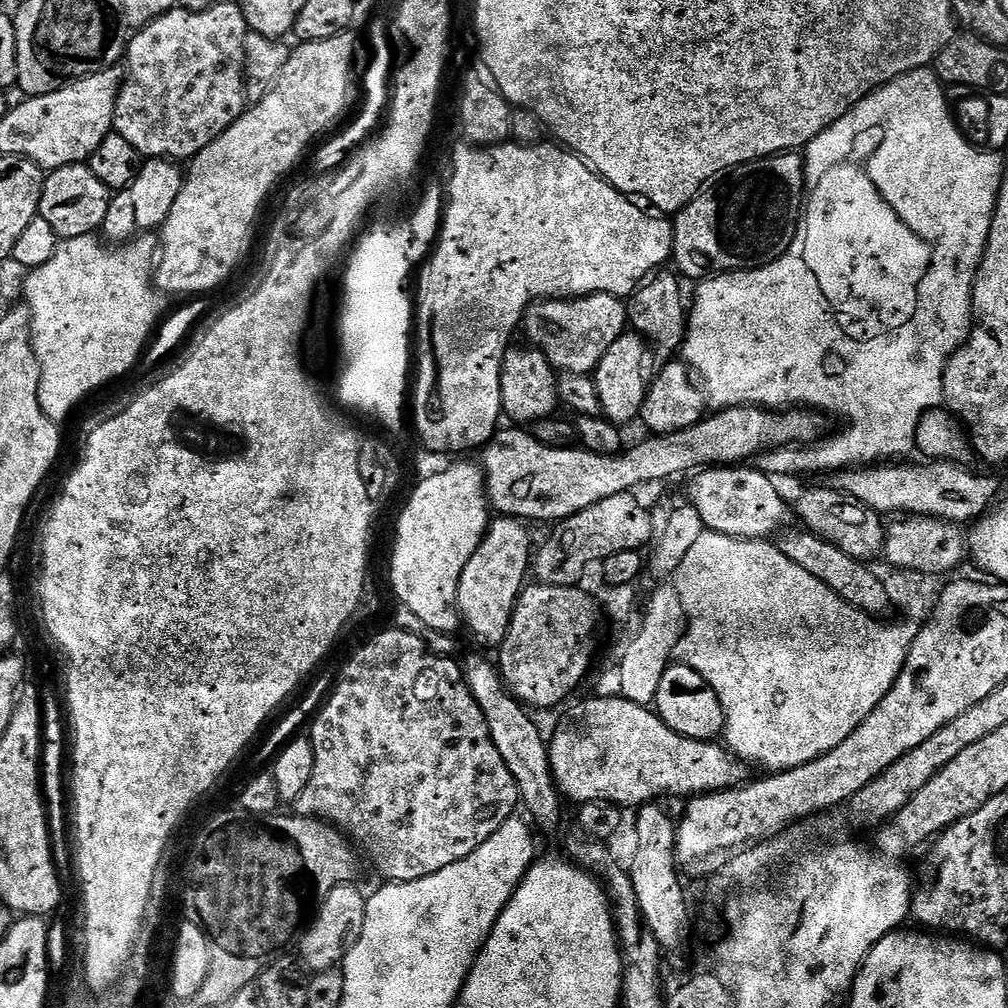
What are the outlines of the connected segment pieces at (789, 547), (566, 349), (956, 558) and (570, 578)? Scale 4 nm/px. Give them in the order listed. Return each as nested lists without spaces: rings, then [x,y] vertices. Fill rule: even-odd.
[[[785,527],[774,540],[777,553],[787,563],[806,570],[806,574],[814,574],[814,578],[818,578],[818,582],[834,590],[838,598],[842,598],[852,608],[866,612],[873,618],[883,617],[884,611],[893,607],[889,595],[886,594],[886,588],[880,581],[880,576],[872,573],[867,563],[852,560],[850,554],[842,554],[838,546],[830,546],[830,542],[818,538],[803,527],[795,527]]]
[[[596,292],[593,296],[538,300],[525,310],[522,324],[525,329],[528,327],[528,336],[532,339],[529,341],[546,354],[553,368],[587,376],[595,373],[598,362],[602,362],[602,354],[606,354],[606,350],[610,350],[610,346],[614,346],[616,339],[623,336],[629,327],[628,305],[621,297],[605,292]]]
[[[901,515],[893,524],[887,525],[884,534],[883,559],[888,559],[893,569],[904,569],[907,572],[918,571],[932,577],[943,577],[943,572],[952,572],[963,560],[966,560],[966,532],[961,525],[950,520],[939,520],[933,516]]]
[[[632,492],[614,494],[614,498],[602,498],[602,502],[594,502],[586,510],[574,514],[569,520],[561,520],[555,525],[556,528],[548,536],[548,541],[544,545],[537,547],[534,552],[534,559],[530,564],[530,572],[539,583],[550,586],[576,586],[581,583],[580,571],[587,564],[602,562],[614,554],[622,554],[626,550],[643,549],[643,544],[653,539],[654,523],[647,507],[640,505],[640,500]]]

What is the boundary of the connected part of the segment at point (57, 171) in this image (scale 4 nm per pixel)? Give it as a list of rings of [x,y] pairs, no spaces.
[[[87,163],[53,168],[44,177],[38,215],[50,222],[54,234],[59,236],[61,241],[91,236],[103,229],[106,210],[110,210],[112,198],[113,193],[102,182],[98,182],[98,178],[94,178]]]

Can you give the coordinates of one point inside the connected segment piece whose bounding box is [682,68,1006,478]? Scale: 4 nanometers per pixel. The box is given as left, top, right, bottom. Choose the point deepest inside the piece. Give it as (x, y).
(859, 318)

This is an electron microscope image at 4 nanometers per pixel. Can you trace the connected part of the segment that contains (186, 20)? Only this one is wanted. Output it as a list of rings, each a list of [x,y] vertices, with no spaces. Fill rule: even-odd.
[[[221,2],[218,6],[210,6],[210,10],[198,10],[197,12],[177,6],[166,14],[162,14],[162,18],[158,18],[154,22],[147,24],[145,28],[139,29],[139,31],[133,35],[136,37],[134,37],[133,40],[131,37],[126,44],[126,64],[128,60],[128,72],[126,68],[126,75],[123,77],[120,85],[120,93],[116,99],[116,105],[114,106],[112,126],[115,132],[122,134],[122,138],[126,138],[126,142],[130,142],[130,146],[134,146],[134,150],[138,150],[141,157],[144,158],[188,162],[202,150],[206,150],[206,146],[210,146],[210,142],[214,142],[214,138],[218,138],[223,134],[224,131],[246,111],[244,43],[246,42],[246,34],[249,30],[248,23],[244,17],[243,7],[241,7],[239,3],[228,4],[228,2]]]

